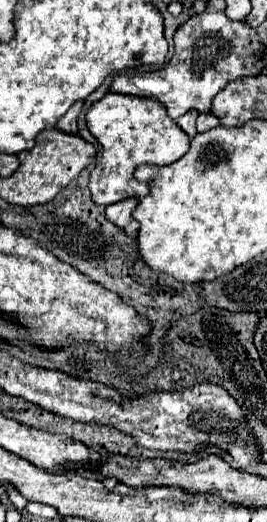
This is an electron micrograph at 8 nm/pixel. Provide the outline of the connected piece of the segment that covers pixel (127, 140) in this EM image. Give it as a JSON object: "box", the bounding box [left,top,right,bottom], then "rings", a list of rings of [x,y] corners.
{"box":[85,93,191,205],"rings":[[[107,93],[91,105],[85,119],[89,131],[103,145],[101,163],[91,171],[89,179],[91,197],[99,205],[111,205],[129,197],[145,197],[145,193],[149,193],[149,185],[135,179],[135,169],[141,163],[169,165],[189,151],[191,139],[173,119],[167,117],[167,109],[155,99]]]}

